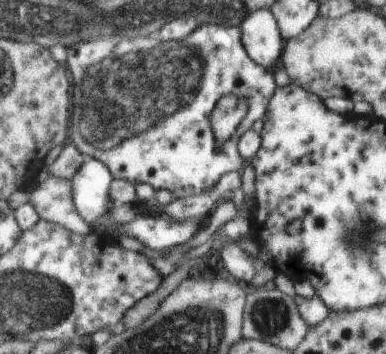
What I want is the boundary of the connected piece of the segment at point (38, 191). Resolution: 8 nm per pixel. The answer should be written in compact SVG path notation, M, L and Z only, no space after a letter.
M49 176L31 189L29 202L42 219L62 224L76 234L90 234L94 230L76 210L73 192L72 179Z

